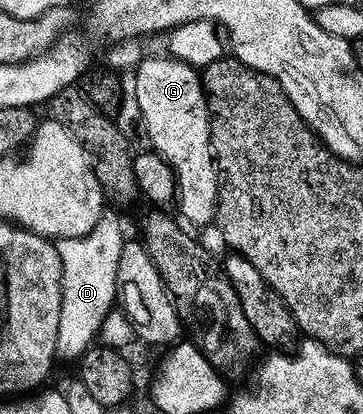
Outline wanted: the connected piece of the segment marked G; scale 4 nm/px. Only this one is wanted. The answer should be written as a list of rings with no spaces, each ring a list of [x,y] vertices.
[[[171,55],[163,56],[145,56],[134,69],[142,130],[152,144],[149,146],[166,159],[176,176],[179,216],[189,226],[204,225],[207,221],[209,224],[216,216],[216,192],[220,179],[216,172],[216,158],[212,155],[208,98],[204,96],[201,74],[193,66]]]

